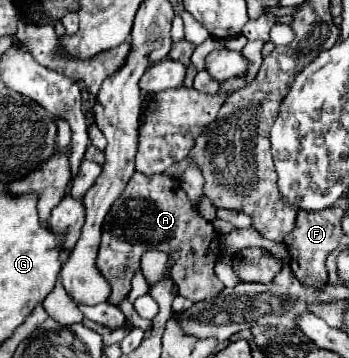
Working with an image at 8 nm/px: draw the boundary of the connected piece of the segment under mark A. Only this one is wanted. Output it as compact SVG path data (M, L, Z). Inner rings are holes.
M134 172L134 176L130 178L126 190L122 192L122 196L114 202L114 206L110 208L104 226L102 226L102 242L100 242L100 252L96 258L96 266L98 270L104 274L104 278L110 282L112 286L112 296L110 296L110 304L120 306L122 298L130 292L130 280L132 274L136 272L136 268L140 266L140 258L144 252L148 252L150 248L154 250L162 250L162 252L170 252L174 248L180 250L180 258L188 258L184 264L178 262L174 264L180 266L174 272L174 282L178 286L178 294L184 296L193 302L208 300L216 294L220 294L224 290L224 284L218 282L216 274L214 274L214 258L218 258L220 252L220 242L214 242L218 238L218 232L214 230L214 226L210 222L206 222L198 210L192 206L192 202L188 200L186 192L180 188L180 182L174 178L168 178L164 174L156 174L156 176L144 176L140 172Z

